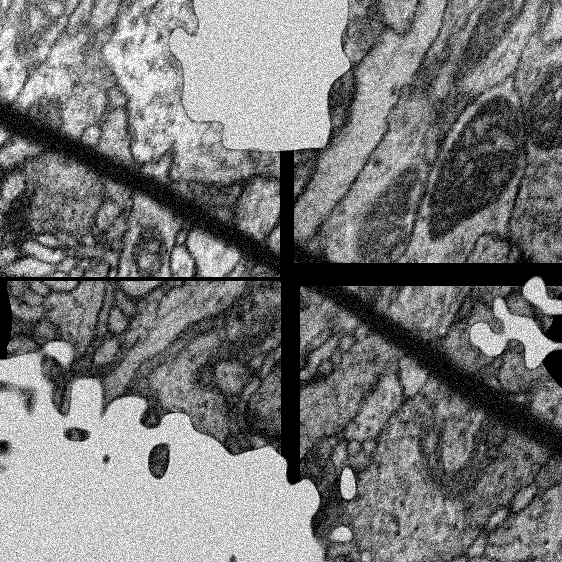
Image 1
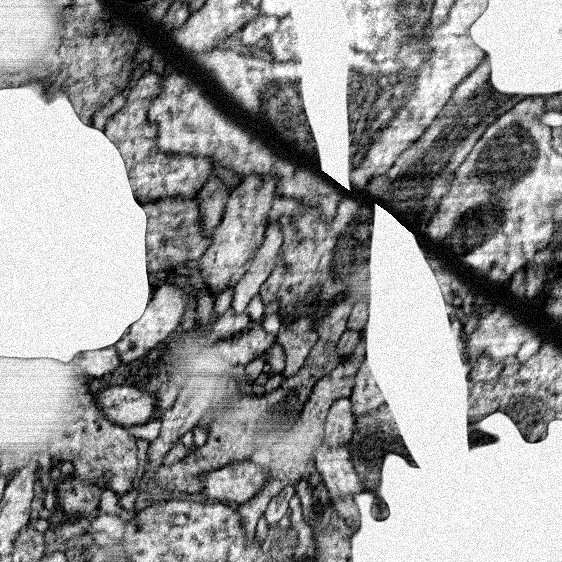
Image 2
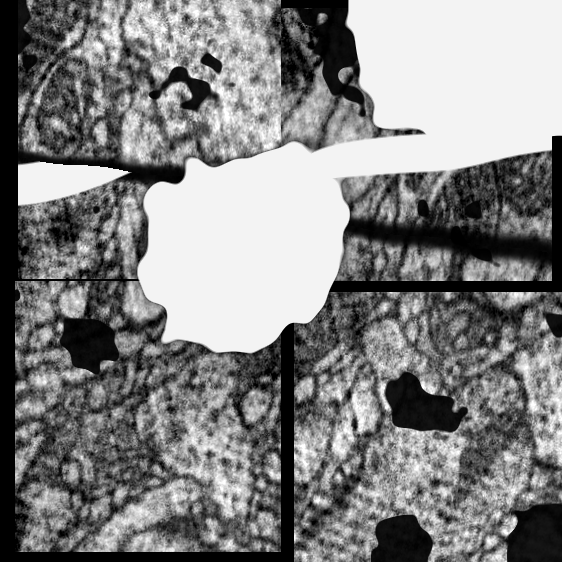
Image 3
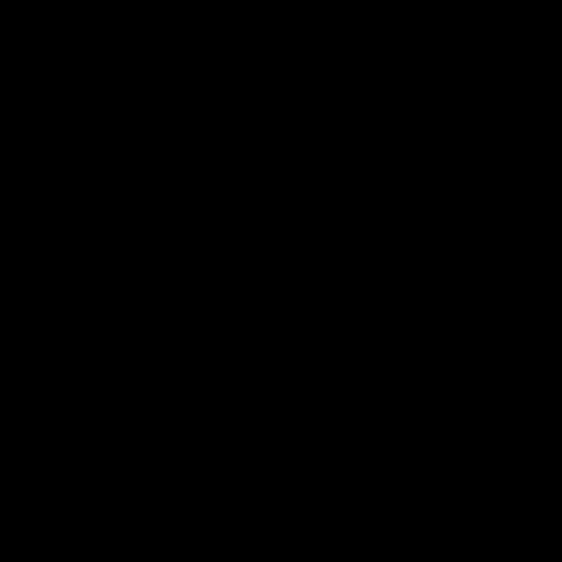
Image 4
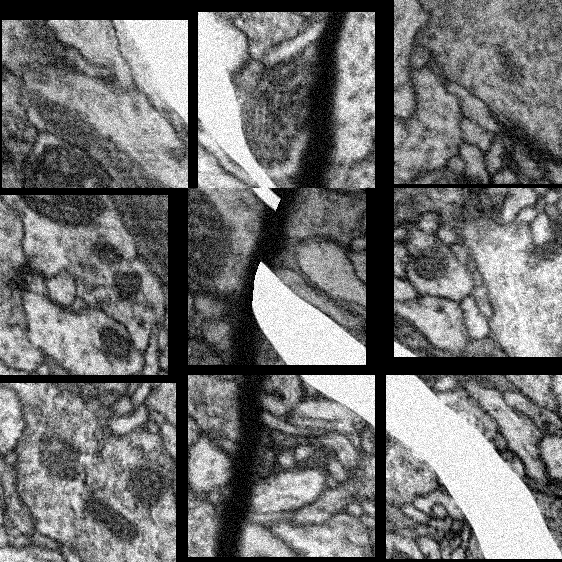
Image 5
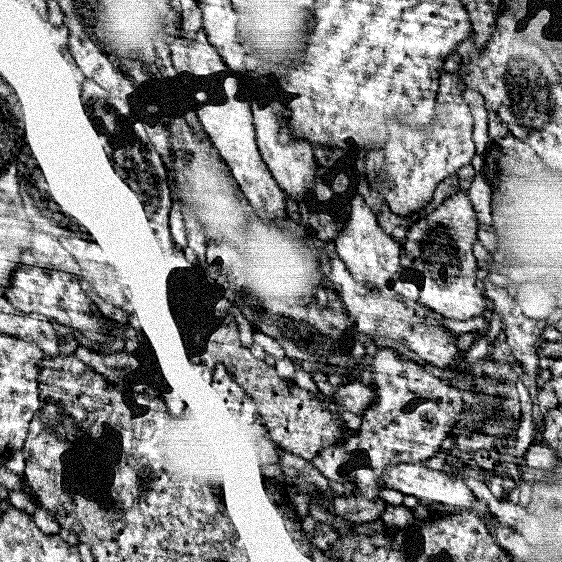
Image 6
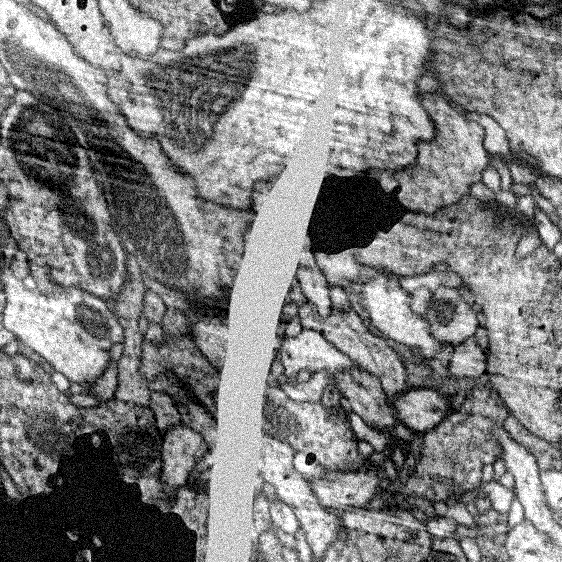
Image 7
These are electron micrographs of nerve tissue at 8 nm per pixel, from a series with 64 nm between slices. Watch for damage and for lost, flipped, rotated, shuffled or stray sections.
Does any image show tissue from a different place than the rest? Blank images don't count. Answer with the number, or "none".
none

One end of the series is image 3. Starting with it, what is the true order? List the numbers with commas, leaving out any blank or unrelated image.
3, 6, 1, 5, 7, 2

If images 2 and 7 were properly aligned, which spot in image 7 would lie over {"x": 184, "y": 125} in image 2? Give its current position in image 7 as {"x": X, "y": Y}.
{"x": 388, "y": 143}

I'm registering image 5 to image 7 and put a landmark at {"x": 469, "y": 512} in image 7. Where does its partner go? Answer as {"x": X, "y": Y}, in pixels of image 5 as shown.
{"x": 426, "y": 517}

